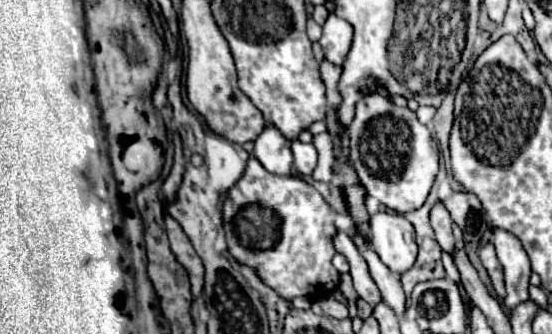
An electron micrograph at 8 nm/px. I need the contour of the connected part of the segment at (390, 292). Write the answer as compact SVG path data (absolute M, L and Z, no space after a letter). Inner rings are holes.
M350 228L348 234L352 236L354 244L358 246L362 258L368 262L370 274L372 274L372 278L374 278L380 294L382 294L382 300L394 310L394 314L398 318L404 318L404 314L406 314L406 296L404 296L402 286L400 286L400 276L390 272L390 268L386 268L382 264L378 254L372 250L372 246L366 240L362 240L362 236L358 236L356 228Z

